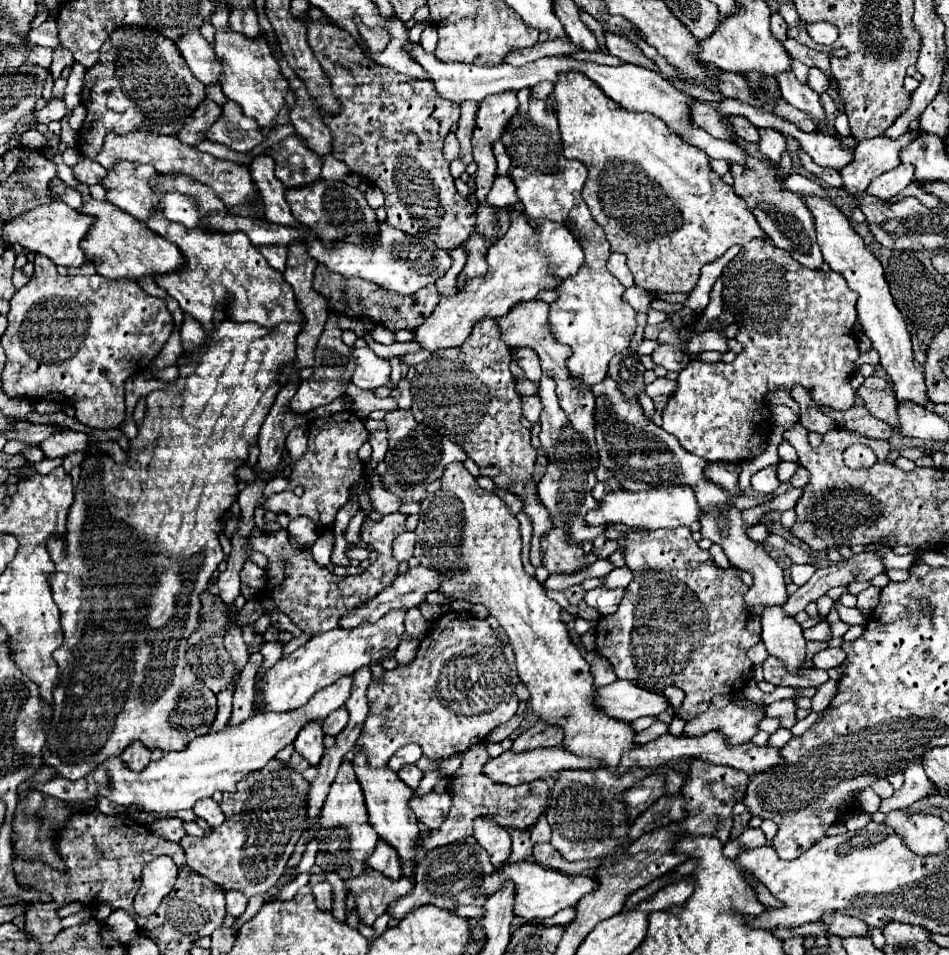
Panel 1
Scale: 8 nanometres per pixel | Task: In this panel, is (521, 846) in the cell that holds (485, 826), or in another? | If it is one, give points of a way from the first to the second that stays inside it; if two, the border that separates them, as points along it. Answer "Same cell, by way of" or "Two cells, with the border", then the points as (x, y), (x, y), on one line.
Two cells, with the border (503, 865), (503, 863), (507, 860), (507, 857), (510, 855), (511, 852), (511, 838), (509, 829)

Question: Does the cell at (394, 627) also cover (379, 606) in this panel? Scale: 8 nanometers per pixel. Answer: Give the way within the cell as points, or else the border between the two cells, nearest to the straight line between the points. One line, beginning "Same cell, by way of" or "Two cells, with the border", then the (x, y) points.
Two cells, with the border (338, 626), (349, 629), (355, 628), (363, 621), (378, 621), (390, 610), (407, 609)

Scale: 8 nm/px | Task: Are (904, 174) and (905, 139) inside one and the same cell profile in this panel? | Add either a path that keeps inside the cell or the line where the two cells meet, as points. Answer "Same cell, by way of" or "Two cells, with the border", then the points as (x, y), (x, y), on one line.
Two cells, with the border (866, 191), (870, 182), (873, 182), (880, 174), (897, 168), (901, 163)

